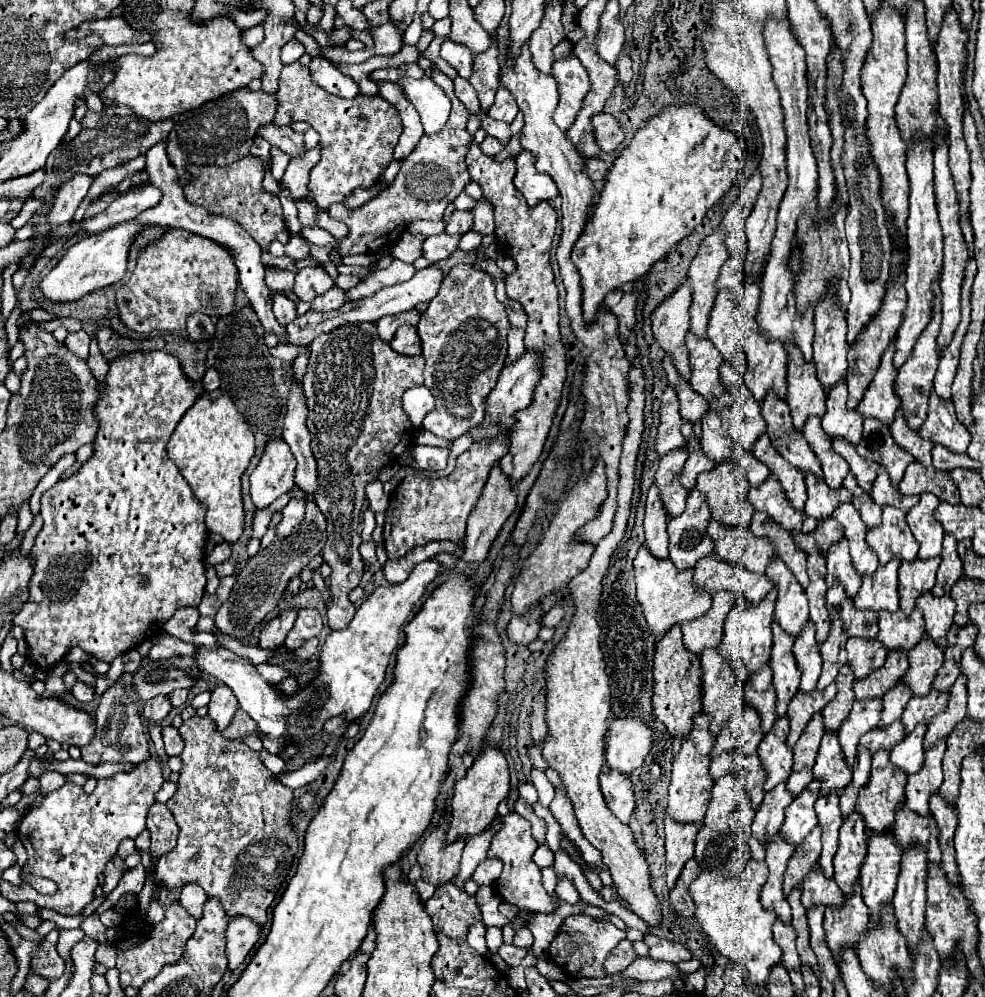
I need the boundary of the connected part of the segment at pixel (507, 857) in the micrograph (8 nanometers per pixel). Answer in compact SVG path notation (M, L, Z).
M511 812L503 817L503 829L493 837L489 847L489 857L497 857L503 861L503 873L495 883L495 889L499 897L519 909L527 909L531 913L555 913L555 897L551 897L543 885L541 885L541 873L539 867L533 863L533 853L537 849L537 841L531 835L529 823L519 817L517 813Z

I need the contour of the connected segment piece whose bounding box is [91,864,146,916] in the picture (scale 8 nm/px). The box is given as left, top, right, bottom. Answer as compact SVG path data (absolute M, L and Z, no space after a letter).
M142 864L130 869L120 879L116 888L108 895L106 900L94 910L91 916L100 916L102 912L115 908L119 899L125 895L125 893L140 893L144 887L145 881L145 868Z

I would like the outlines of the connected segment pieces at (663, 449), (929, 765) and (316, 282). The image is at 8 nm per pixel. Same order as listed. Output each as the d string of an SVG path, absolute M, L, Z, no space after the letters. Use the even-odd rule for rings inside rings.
M669 385L661 397L661 425L657 433L659 455L665 455L685 445L685 437L681 435L681 425L683 419L679 415L679 399L675 389Z
M941 739L933 743L925 751L925 763L919 773L909 775L905 797L909 803L909 809L915 809L915 813L929 813L929 797L941 787L943 773L941 773L941 761L945 753L945 741Z
M305 267L297 273L293 283L293 293L301 301L313 301L317 295L323 295L333 287L333 279L323 267Z

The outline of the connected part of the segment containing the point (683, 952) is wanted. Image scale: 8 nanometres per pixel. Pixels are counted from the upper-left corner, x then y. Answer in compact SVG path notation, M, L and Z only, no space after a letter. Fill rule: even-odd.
M645 935L645 943L649 945L649 953L651 953L653 959L669 961L669 963L679 963L679 961L693 959L691 951L681 943L673 943L673 941L655 937L655 935Z

